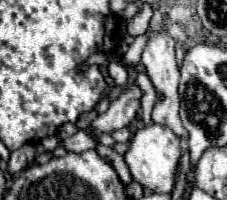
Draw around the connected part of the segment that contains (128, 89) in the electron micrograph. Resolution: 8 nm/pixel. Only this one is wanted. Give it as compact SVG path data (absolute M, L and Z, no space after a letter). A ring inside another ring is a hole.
M136 83L122 85L120 95L110 103L110 109L90 123L92 133L94 135L112 133L114 129L126 127L140 109L140 97L142 97L142 91Z

